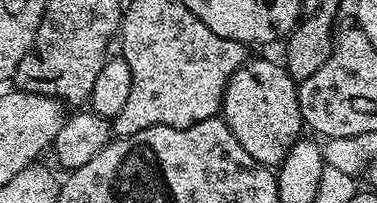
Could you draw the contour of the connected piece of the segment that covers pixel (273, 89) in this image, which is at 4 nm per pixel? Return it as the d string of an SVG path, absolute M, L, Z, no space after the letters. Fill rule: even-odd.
M249 58L230 77L222 108L224 124L238 137L242 149L262 165L276 169L284 162L286 153L302 138L305 130L300 112L300 92L283 62L272 59Z

